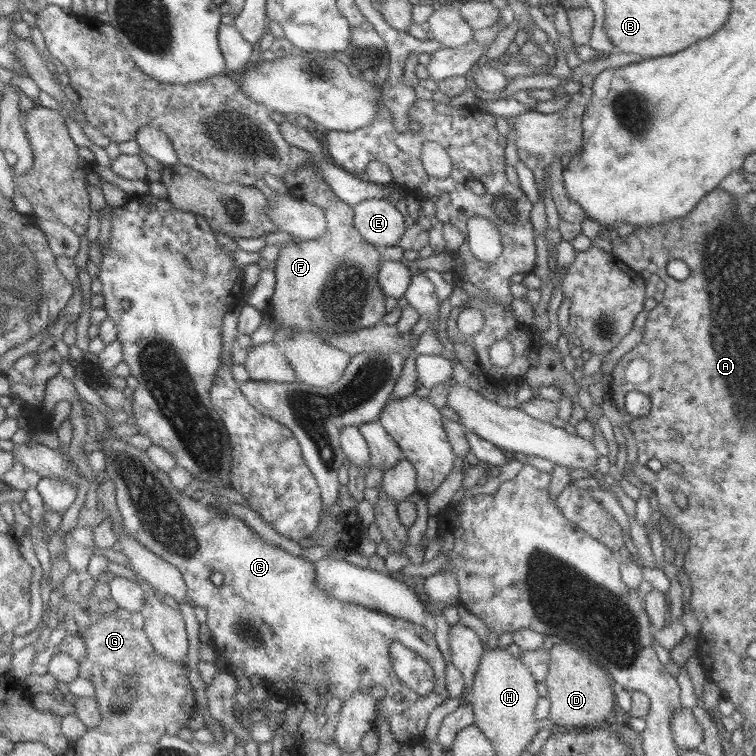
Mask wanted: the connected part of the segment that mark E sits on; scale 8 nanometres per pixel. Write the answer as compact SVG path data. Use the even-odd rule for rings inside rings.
M369 198L359 202L352 207L352 220L354 230L359 234L359 237L379 249L396 245L406 230L402 214L385 198Z

